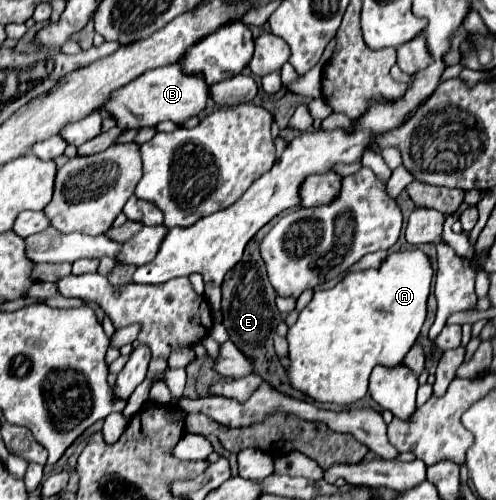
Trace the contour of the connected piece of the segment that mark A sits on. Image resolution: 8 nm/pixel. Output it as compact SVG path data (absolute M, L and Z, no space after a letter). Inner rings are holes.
M410 250L390 254L378 270L370 268L364 272L350 272L332 290L314 292L314 298L300 312L296 324L292 324L286 334L290 358L290 366L286 368L288 384L294 390L304 392L314 402L346 406L362 400L368 394L366 386L372 368L376 364L396 366L416 342L426 318L426 300L432 276L434 268L430 258L420 250Z

